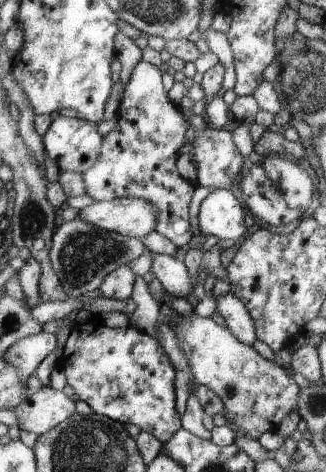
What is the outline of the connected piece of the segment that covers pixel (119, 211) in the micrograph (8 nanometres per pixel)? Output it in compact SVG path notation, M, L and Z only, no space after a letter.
M141 198L94 202L79 212L79 219L106 232L144 238L156 226L155 208Z

